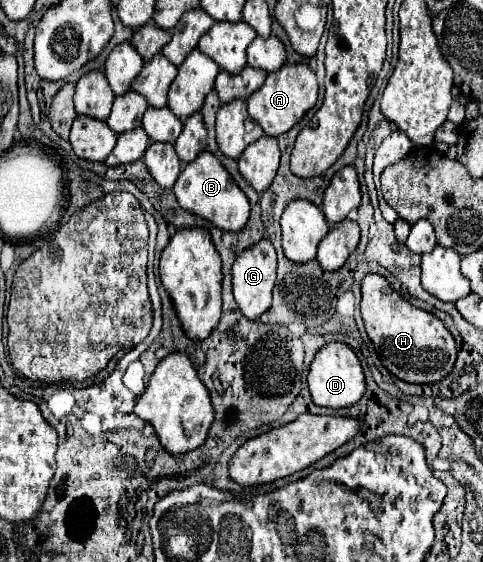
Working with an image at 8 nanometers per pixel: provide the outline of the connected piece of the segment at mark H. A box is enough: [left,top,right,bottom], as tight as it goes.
[362,274,456,384]

